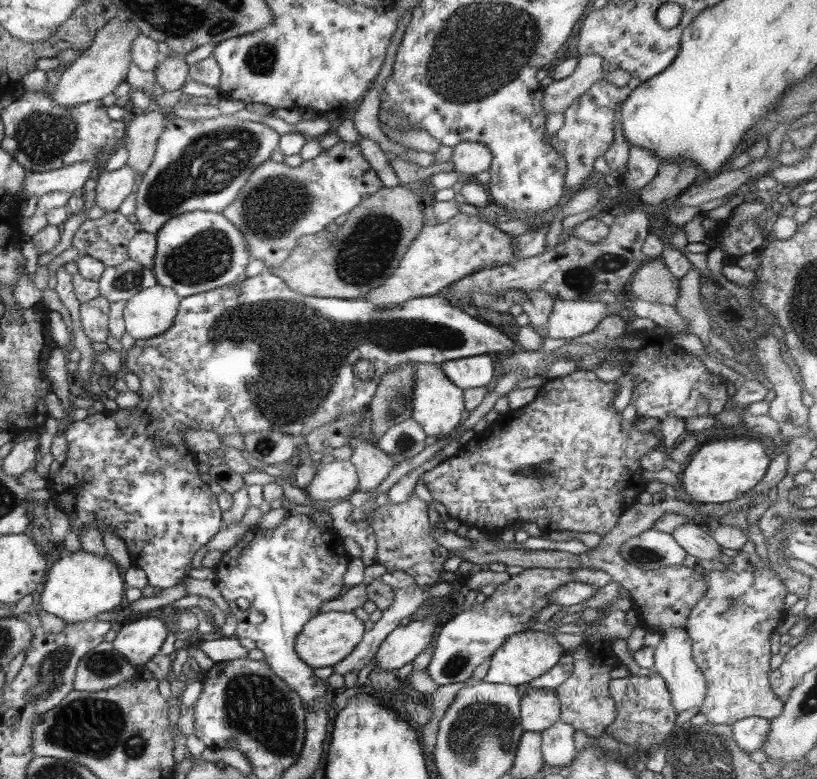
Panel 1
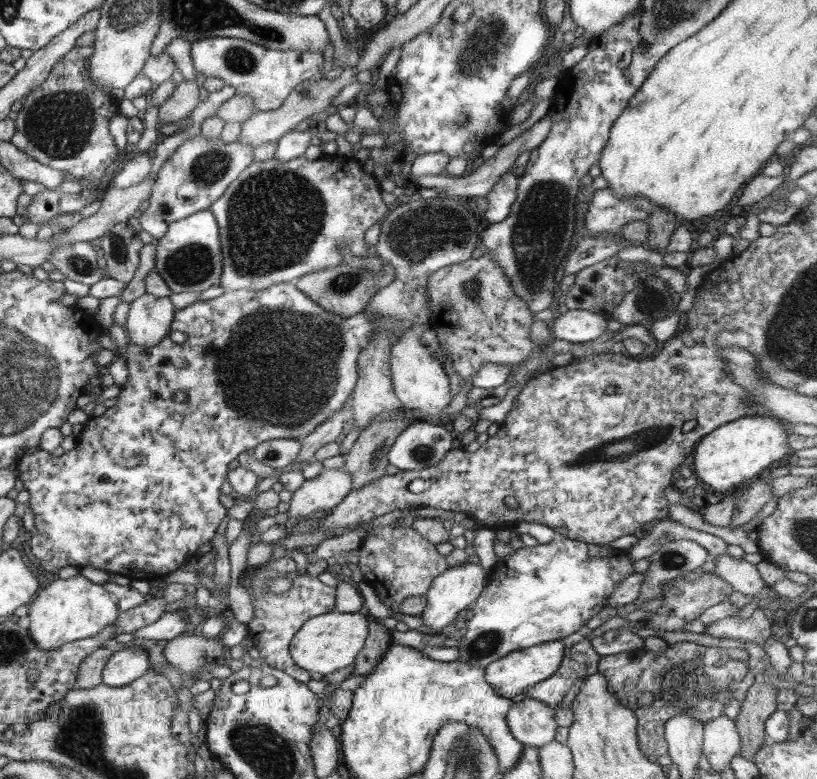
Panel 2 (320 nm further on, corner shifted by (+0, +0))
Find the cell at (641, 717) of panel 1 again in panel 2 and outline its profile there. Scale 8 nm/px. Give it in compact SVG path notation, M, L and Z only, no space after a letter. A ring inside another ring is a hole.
M679 641L668 645L661 653L651 653L644 648L630 652L611 654L599 658L598 673L609 682L608 690L627 707L632 707L637 716L637 735L640 750L645 755L664 756L668 754L669 744L665 739L665 724L669 718L679 714L692 714L704 725L710 720L729 715L731 700L733 700L730 684L744 680L750 669L746 661L729 658L726 649L721 647L703 646L696 642ZM641 692L651 692L653 701L650 706L636 704L636 698Z

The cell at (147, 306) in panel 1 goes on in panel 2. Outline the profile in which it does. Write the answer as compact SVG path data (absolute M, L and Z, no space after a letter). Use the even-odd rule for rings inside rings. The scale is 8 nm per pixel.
M142 294L130 302L126 320L129 343L138 347L154 347L171 333L176 308L169 297Z

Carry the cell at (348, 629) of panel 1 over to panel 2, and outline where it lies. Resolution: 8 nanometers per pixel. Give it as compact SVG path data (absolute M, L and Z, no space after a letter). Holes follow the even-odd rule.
M336 610L328 614L320 614L309 618L300 627L289 644L292 660L308 672L320 672L322 675L332 674L350 666L356 655L362 650L369 633L367 613L343 613Z

